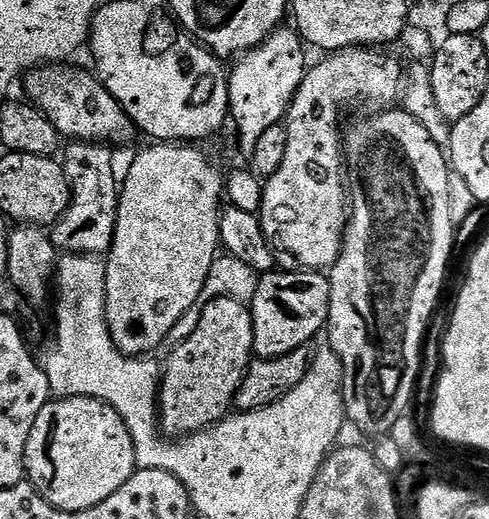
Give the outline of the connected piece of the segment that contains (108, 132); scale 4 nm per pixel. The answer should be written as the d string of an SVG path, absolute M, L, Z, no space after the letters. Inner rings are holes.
M45 64L25 74L23 86L31 103L54 124L61 137L103 144L130 142L136 137L128 114L95 73L75 70L72 64Z

